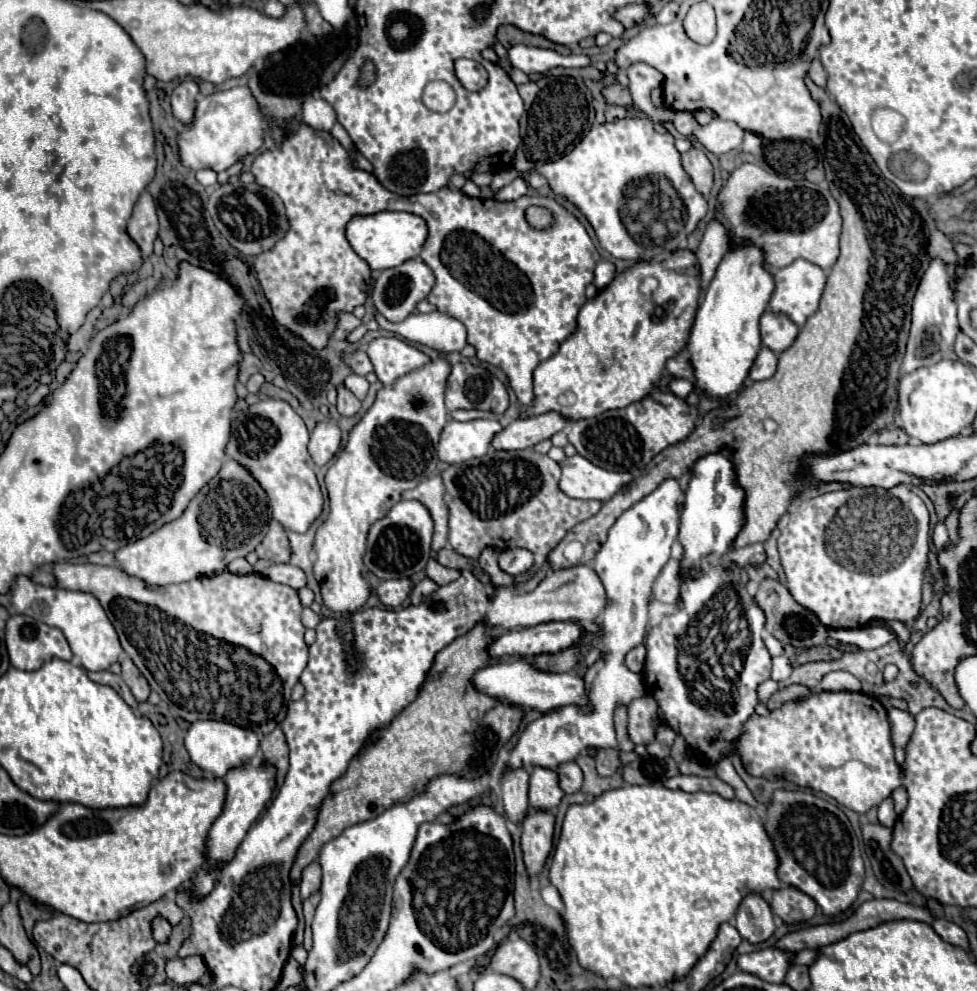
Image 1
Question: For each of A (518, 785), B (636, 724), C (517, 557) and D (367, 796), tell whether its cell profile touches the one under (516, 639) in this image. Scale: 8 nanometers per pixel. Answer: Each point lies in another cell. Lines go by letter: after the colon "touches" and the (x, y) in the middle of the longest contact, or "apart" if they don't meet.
A: apart
B: apart
C: apart
D: touches (489, 646)

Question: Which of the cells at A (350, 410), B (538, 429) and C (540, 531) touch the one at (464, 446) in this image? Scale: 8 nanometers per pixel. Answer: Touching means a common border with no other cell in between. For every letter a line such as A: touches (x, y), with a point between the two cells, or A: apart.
A: apart
B: touches (495, 435)
C: touches (469, 459)

